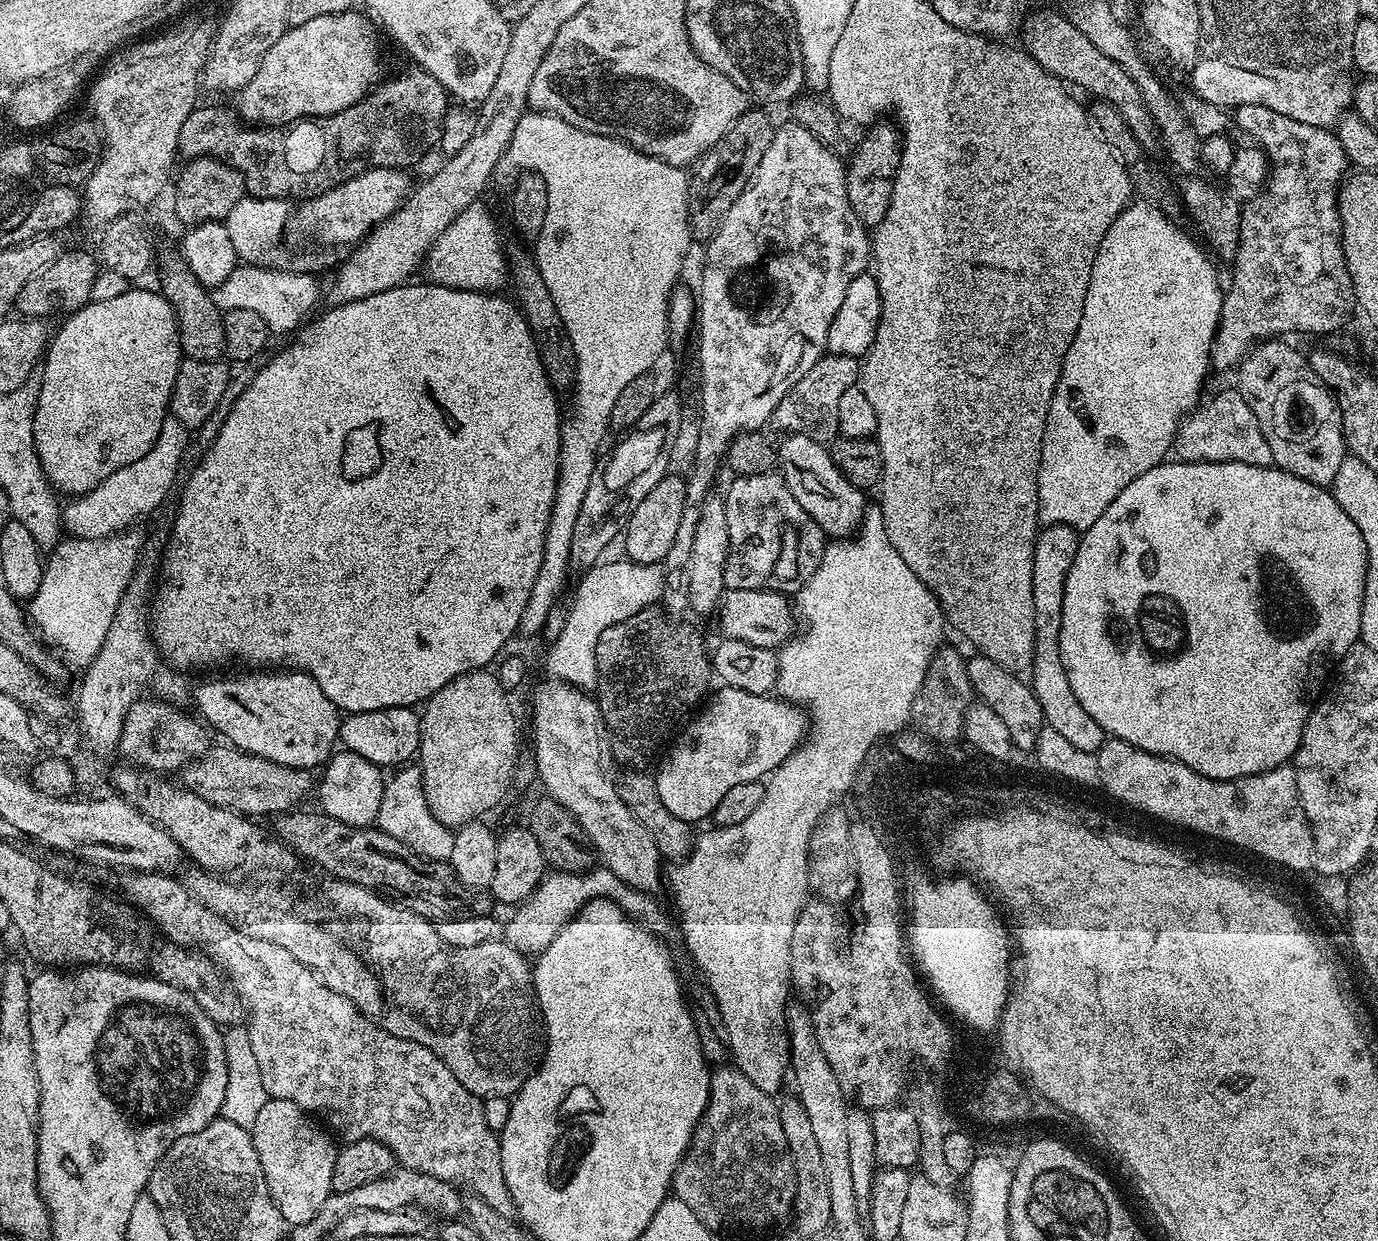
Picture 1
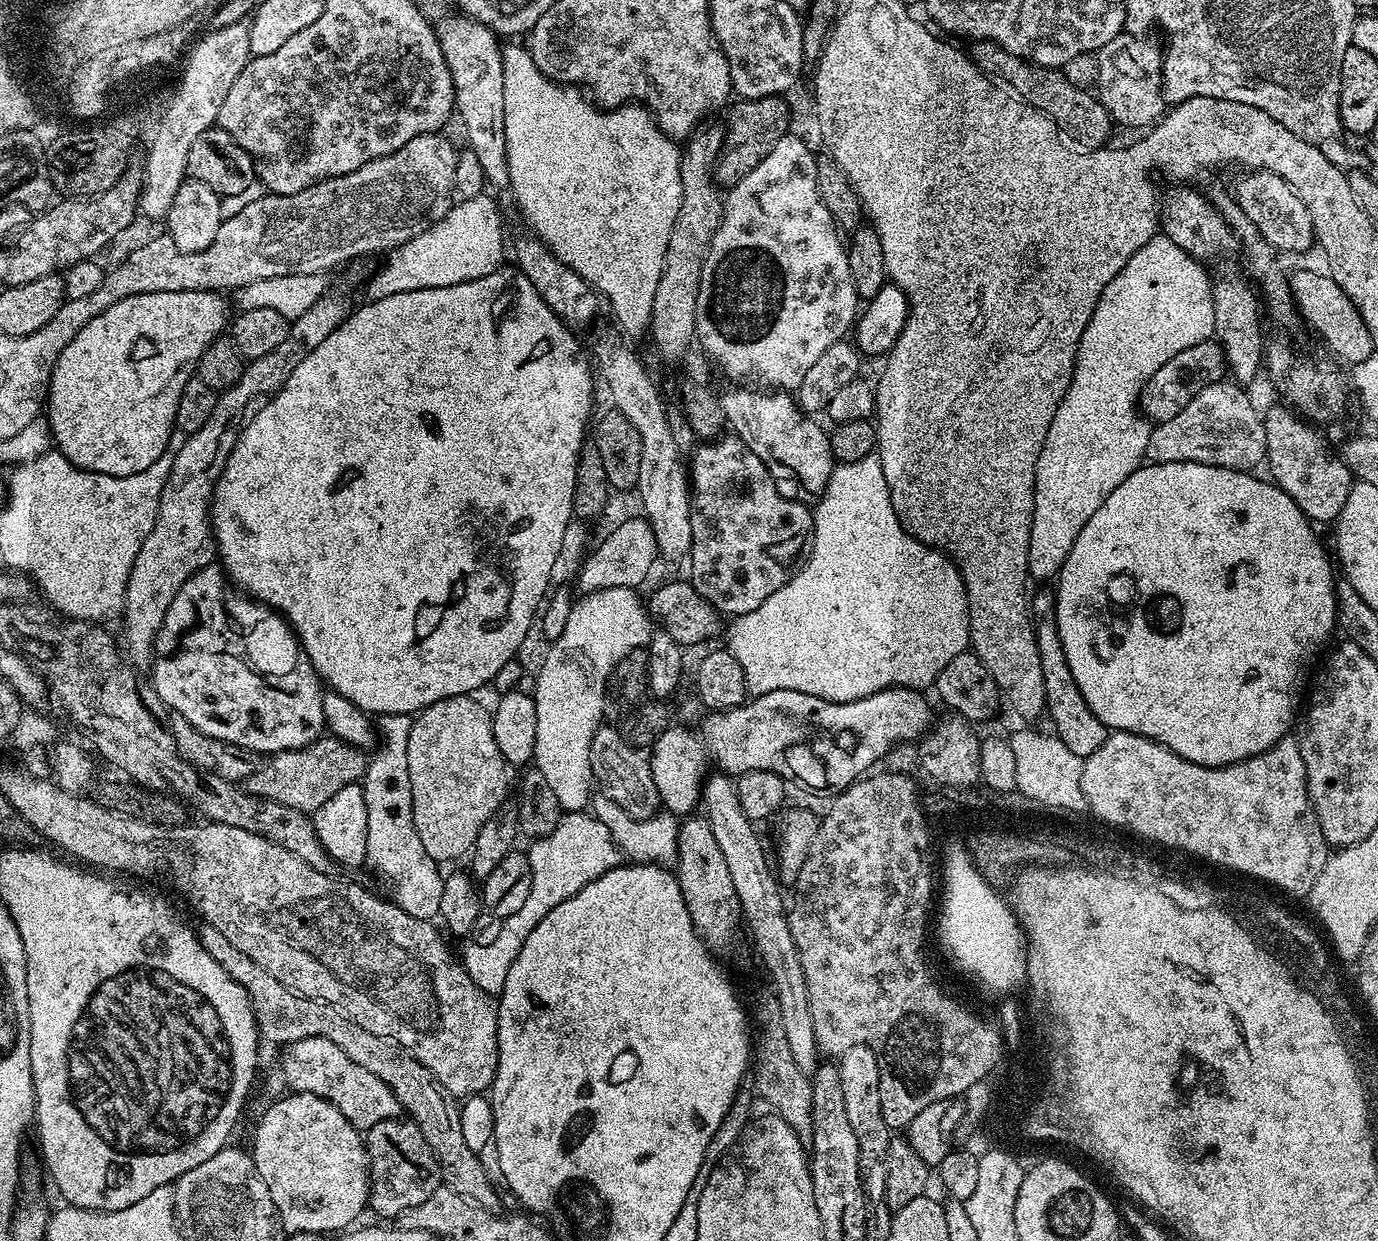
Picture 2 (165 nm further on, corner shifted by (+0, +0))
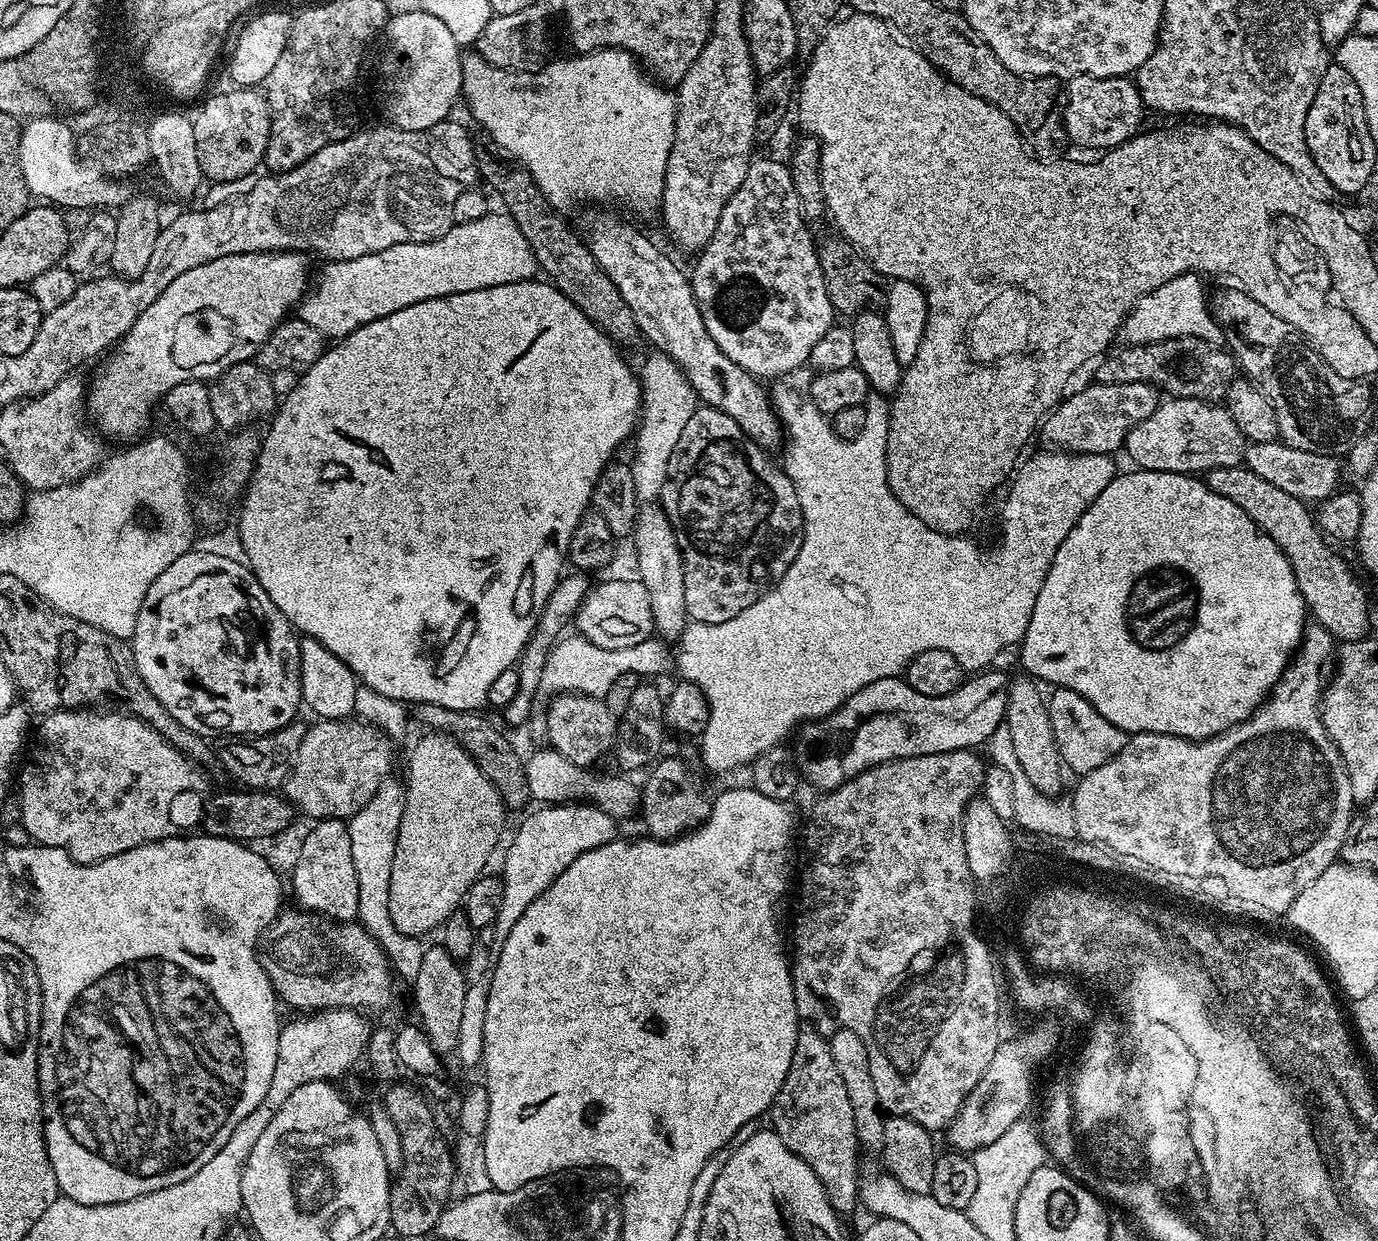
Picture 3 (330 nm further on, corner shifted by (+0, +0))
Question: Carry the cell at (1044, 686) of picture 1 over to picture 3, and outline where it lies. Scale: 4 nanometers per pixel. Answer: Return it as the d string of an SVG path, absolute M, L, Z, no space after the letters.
M1069 688L1051 689L1047 697L1048 713L1050 714L1050 730L1054 730L1054 742L1058 746L1060 763L1075 774L1083 774L1090 770L1098 770L1114 754L1122 750L1122 746L1128 741L1129 733L1124 732L1114 722L1106 722L1098 710L1094 710L1092 703L1082 694L1078 694Z

